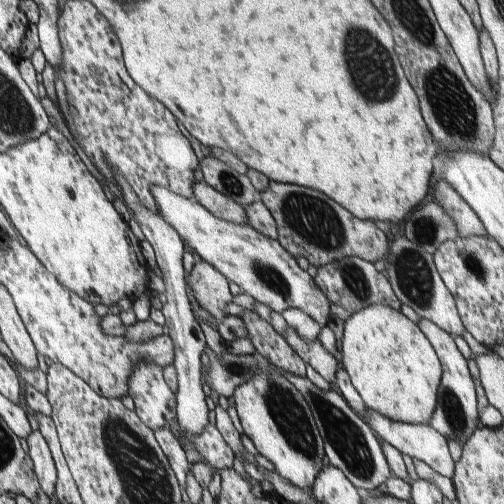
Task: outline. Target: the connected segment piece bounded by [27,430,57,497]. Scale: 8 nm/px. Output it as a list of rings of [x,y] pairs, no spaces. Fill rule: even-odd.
[[[39,430],[32,431],[27,436],[27,442],[28,452],[34,461],[35,473],[39,477],[39,483],[50,497],[55,493],[57,468],[48,443]]]

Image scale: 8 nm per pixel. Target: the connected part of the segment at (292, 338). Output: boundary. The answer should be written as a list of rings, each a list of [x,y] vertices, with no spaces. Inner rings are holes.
[[[288,326],[286,332],[286,342],[300,356],[300,360],[304,360],[306,364],[310,364],[322,378],[325,378],[330,385],[335,387],[335,372],[338,368],[336,358],[329,354],[322,344],[315,341],[305,341],[293,328]]]

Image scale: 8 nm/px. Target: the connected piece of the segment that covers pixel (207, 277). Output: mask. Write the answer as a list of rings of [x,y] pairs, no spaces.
[[[202,261],[195,264],[188,283],[194,292],[197,306],[210,312],[217,324],[224,322],[226,316],[229,316],[226,306],[232,302],[232,294],[228,290],[228,282],[223,273]]]

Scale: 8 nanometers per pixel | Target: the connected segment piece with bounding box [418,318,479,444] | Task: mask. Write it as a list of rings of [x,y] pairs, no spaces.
[[[421,318],[418,324],[424,332],[428,332],[428,340],[432,340],[432,344],[436,344],[435,351],[440,352],[439,359],[444,360],[444,388],[439,388],[438,406],[435,408],[429,424],[448,440],[458,440],[464,444],[471,438],[470,434],[475,432],[479,405],[479,400],[476,400],[477,390],[474,390],[474,382],[472,382],[472,376],[466,366],[468,362],[458,350],[455,338],[450,333],[444,332],[439,325],[425,318]]]

